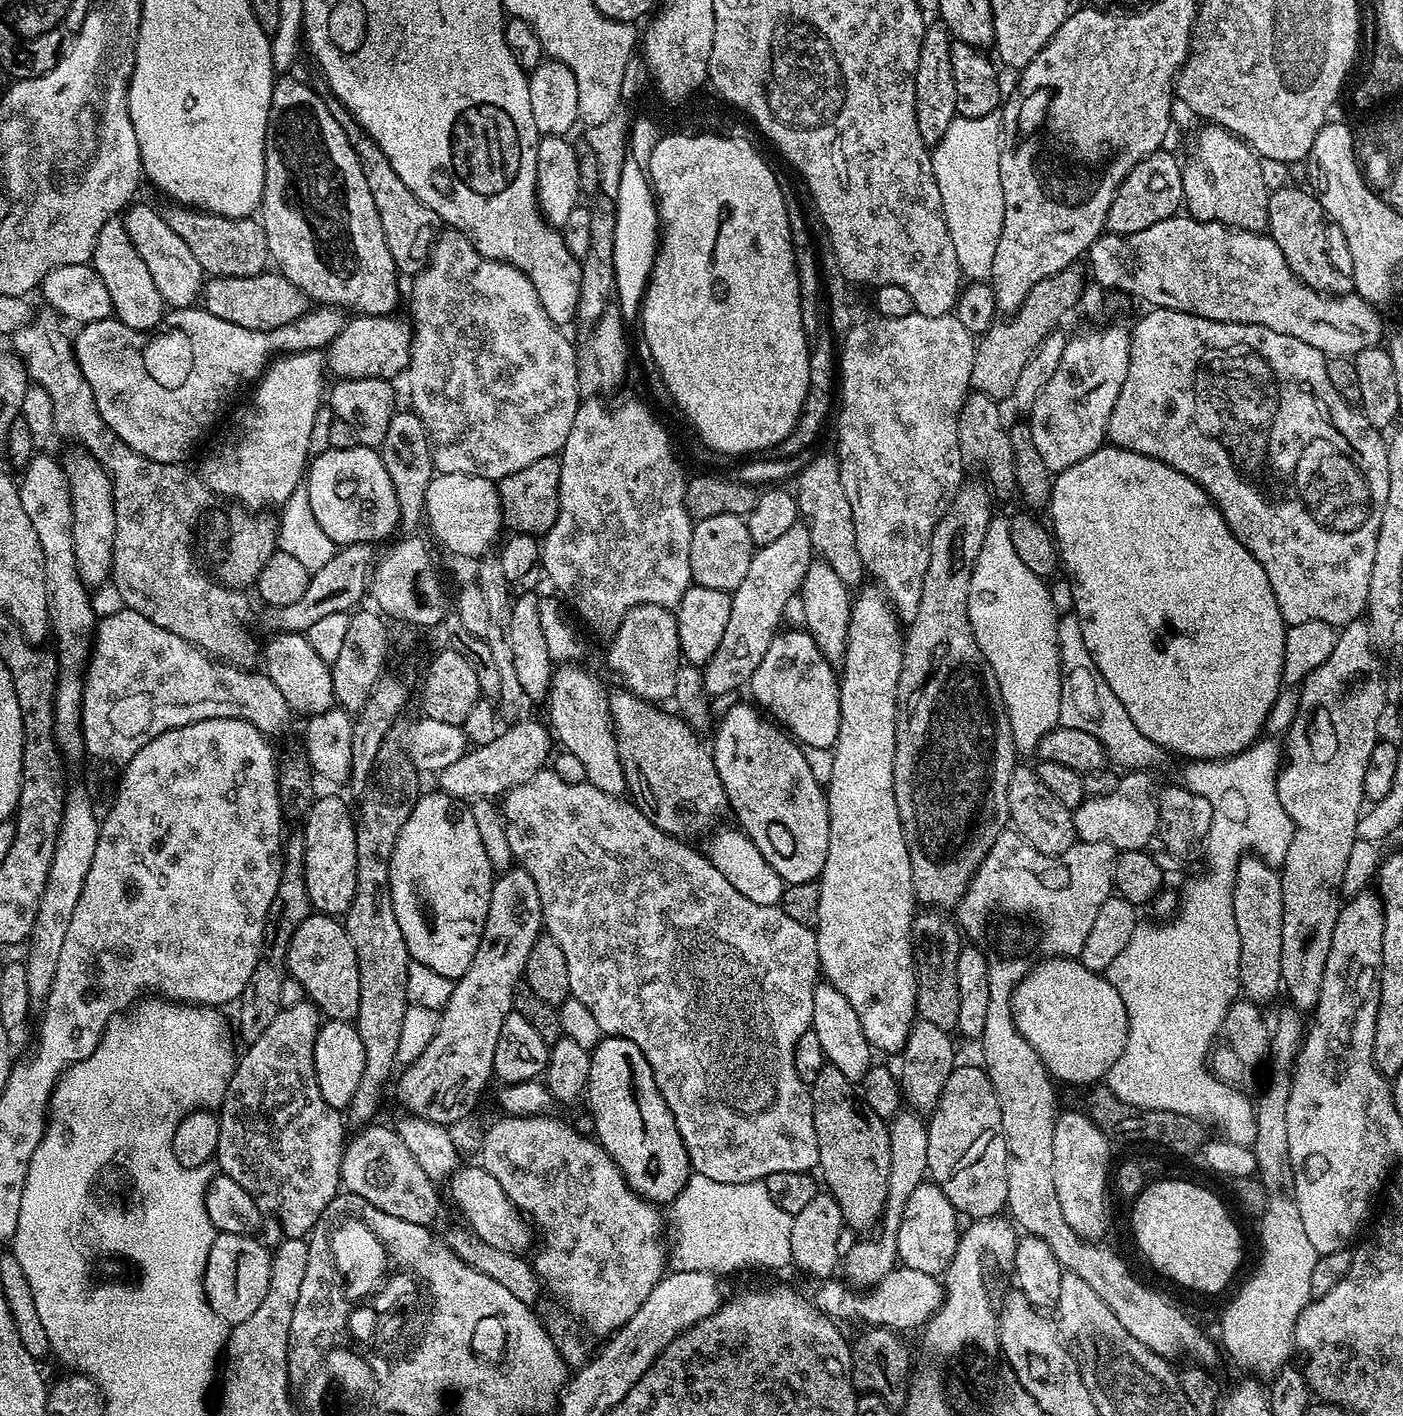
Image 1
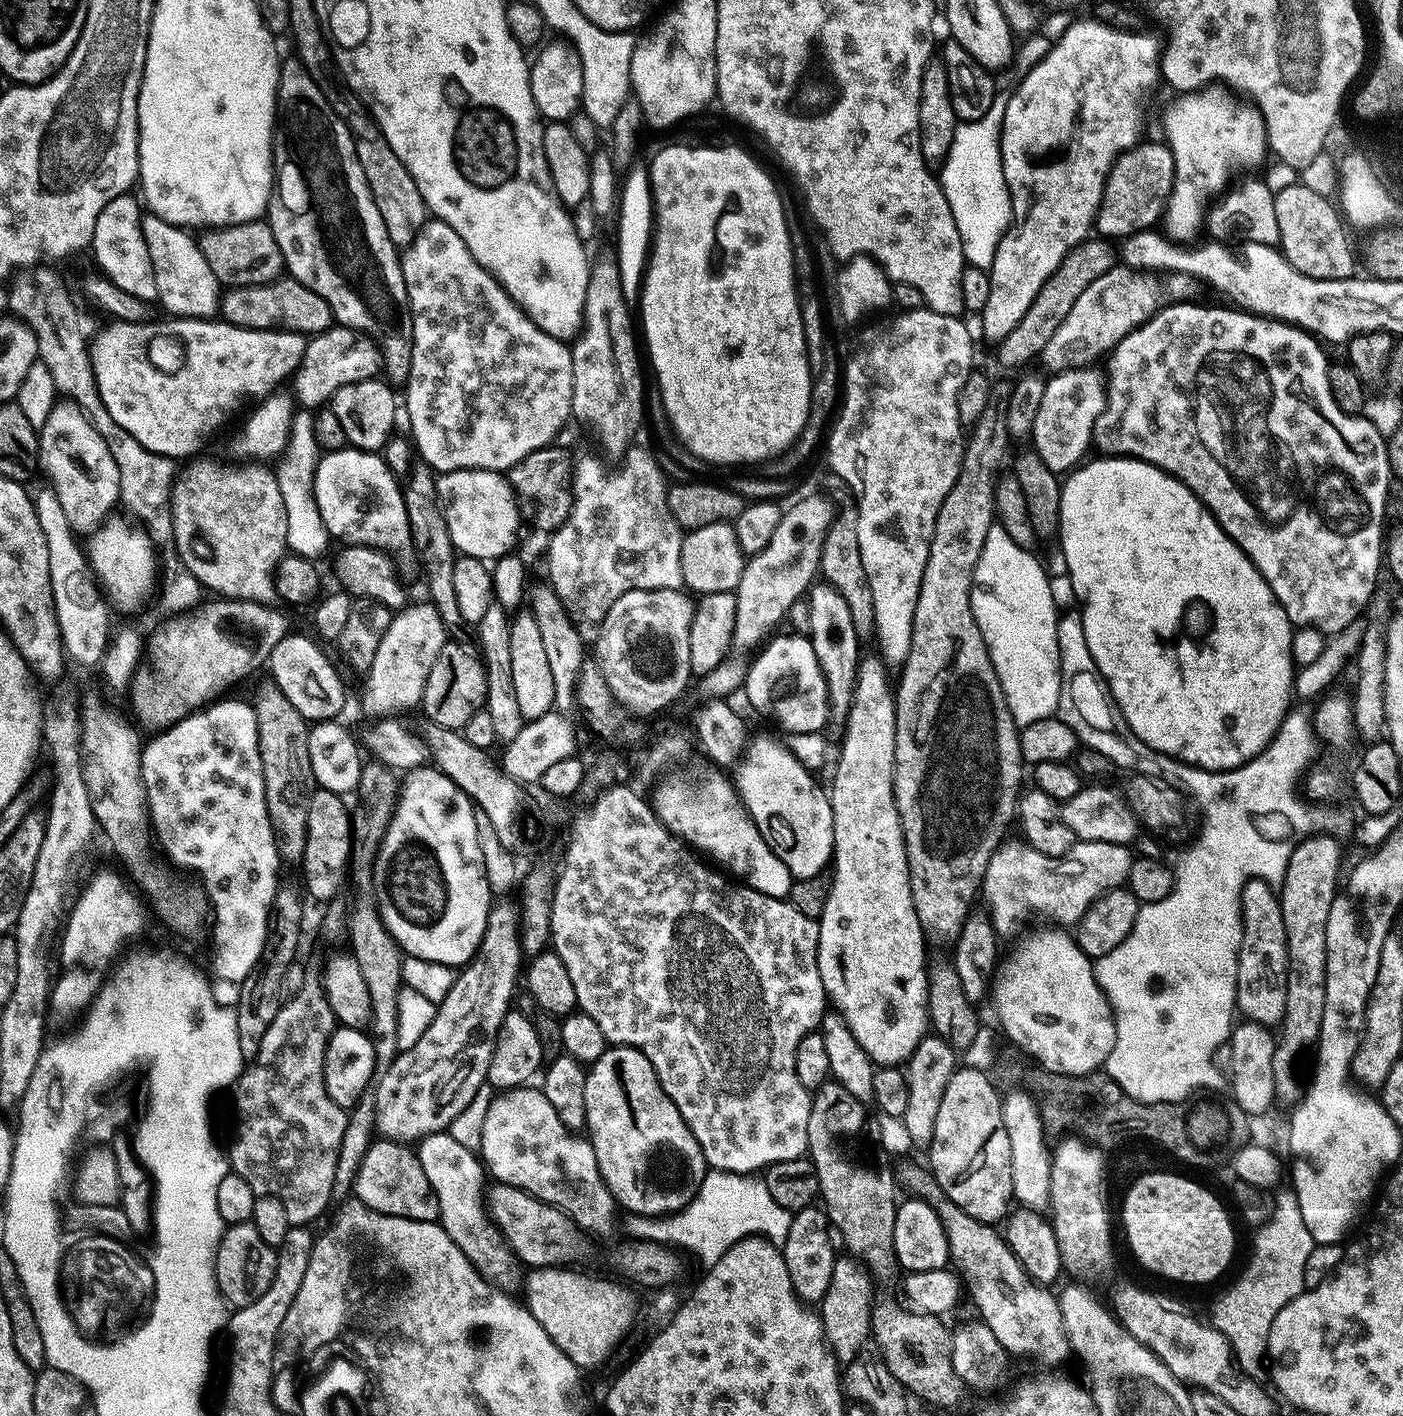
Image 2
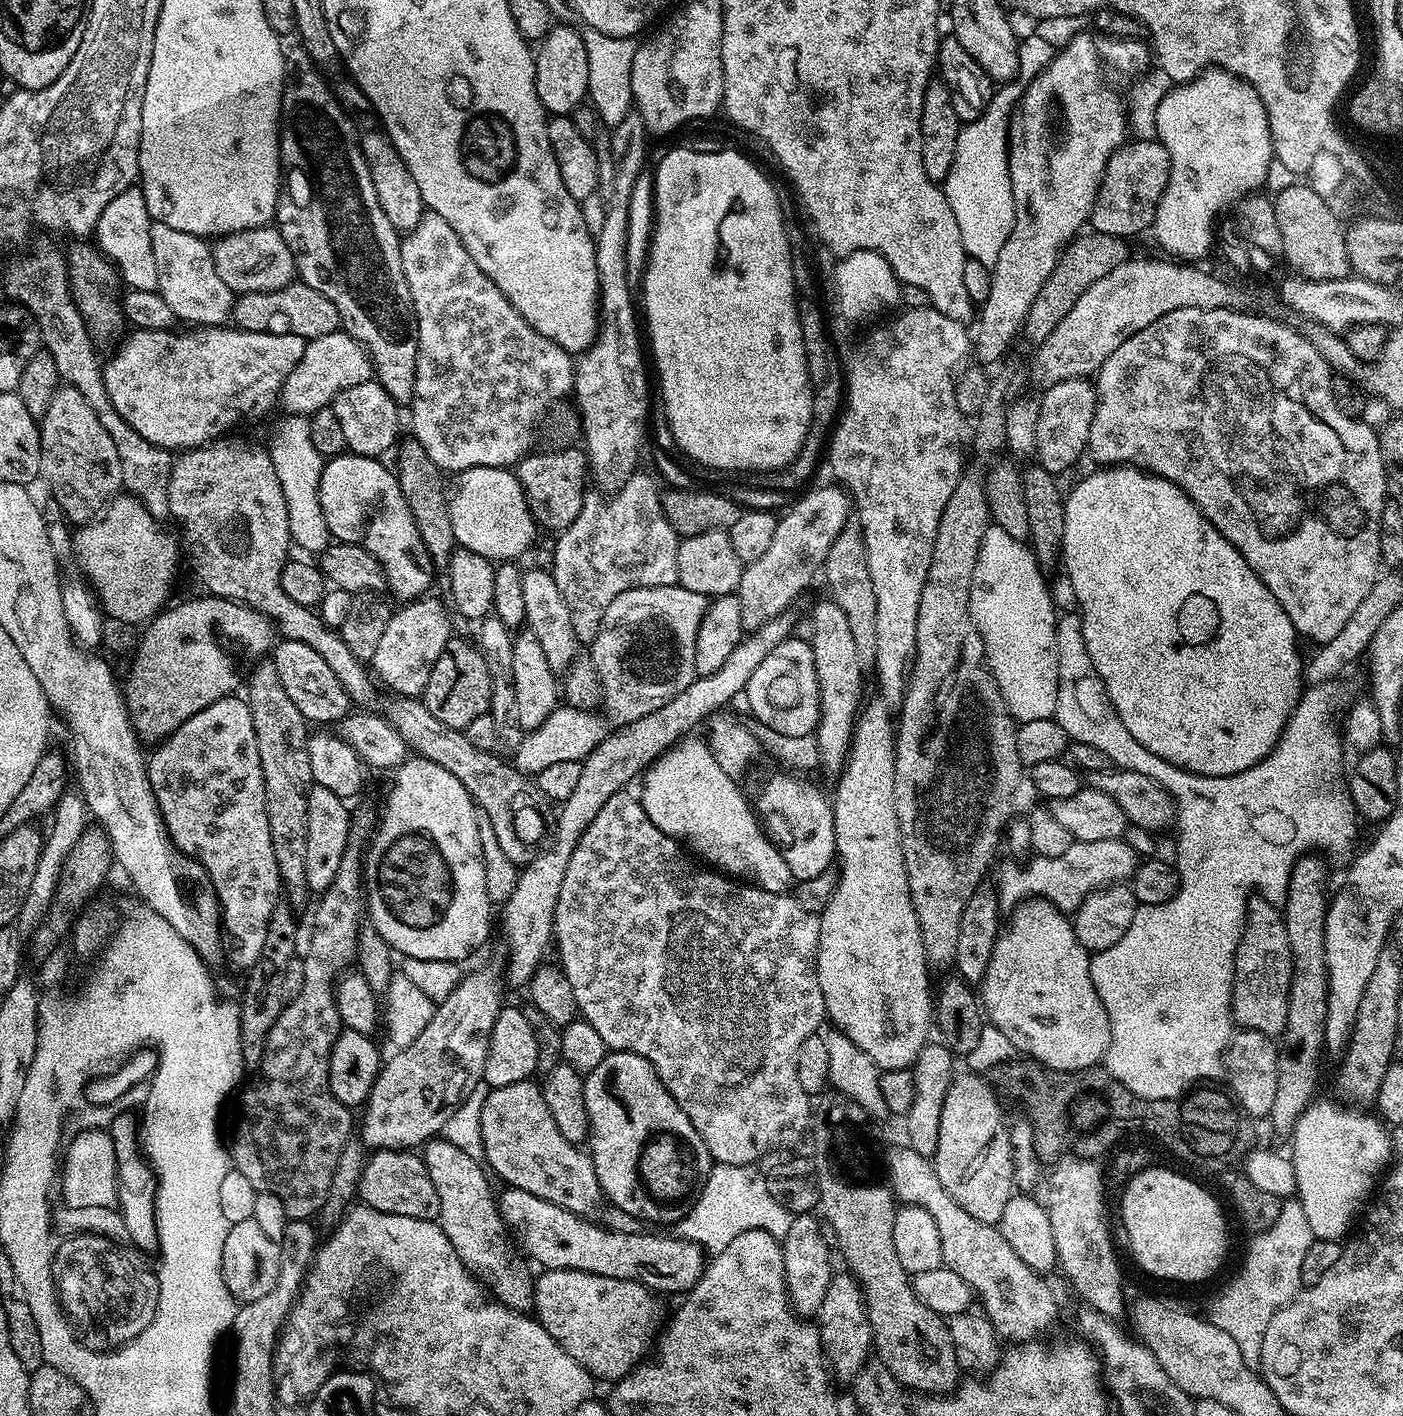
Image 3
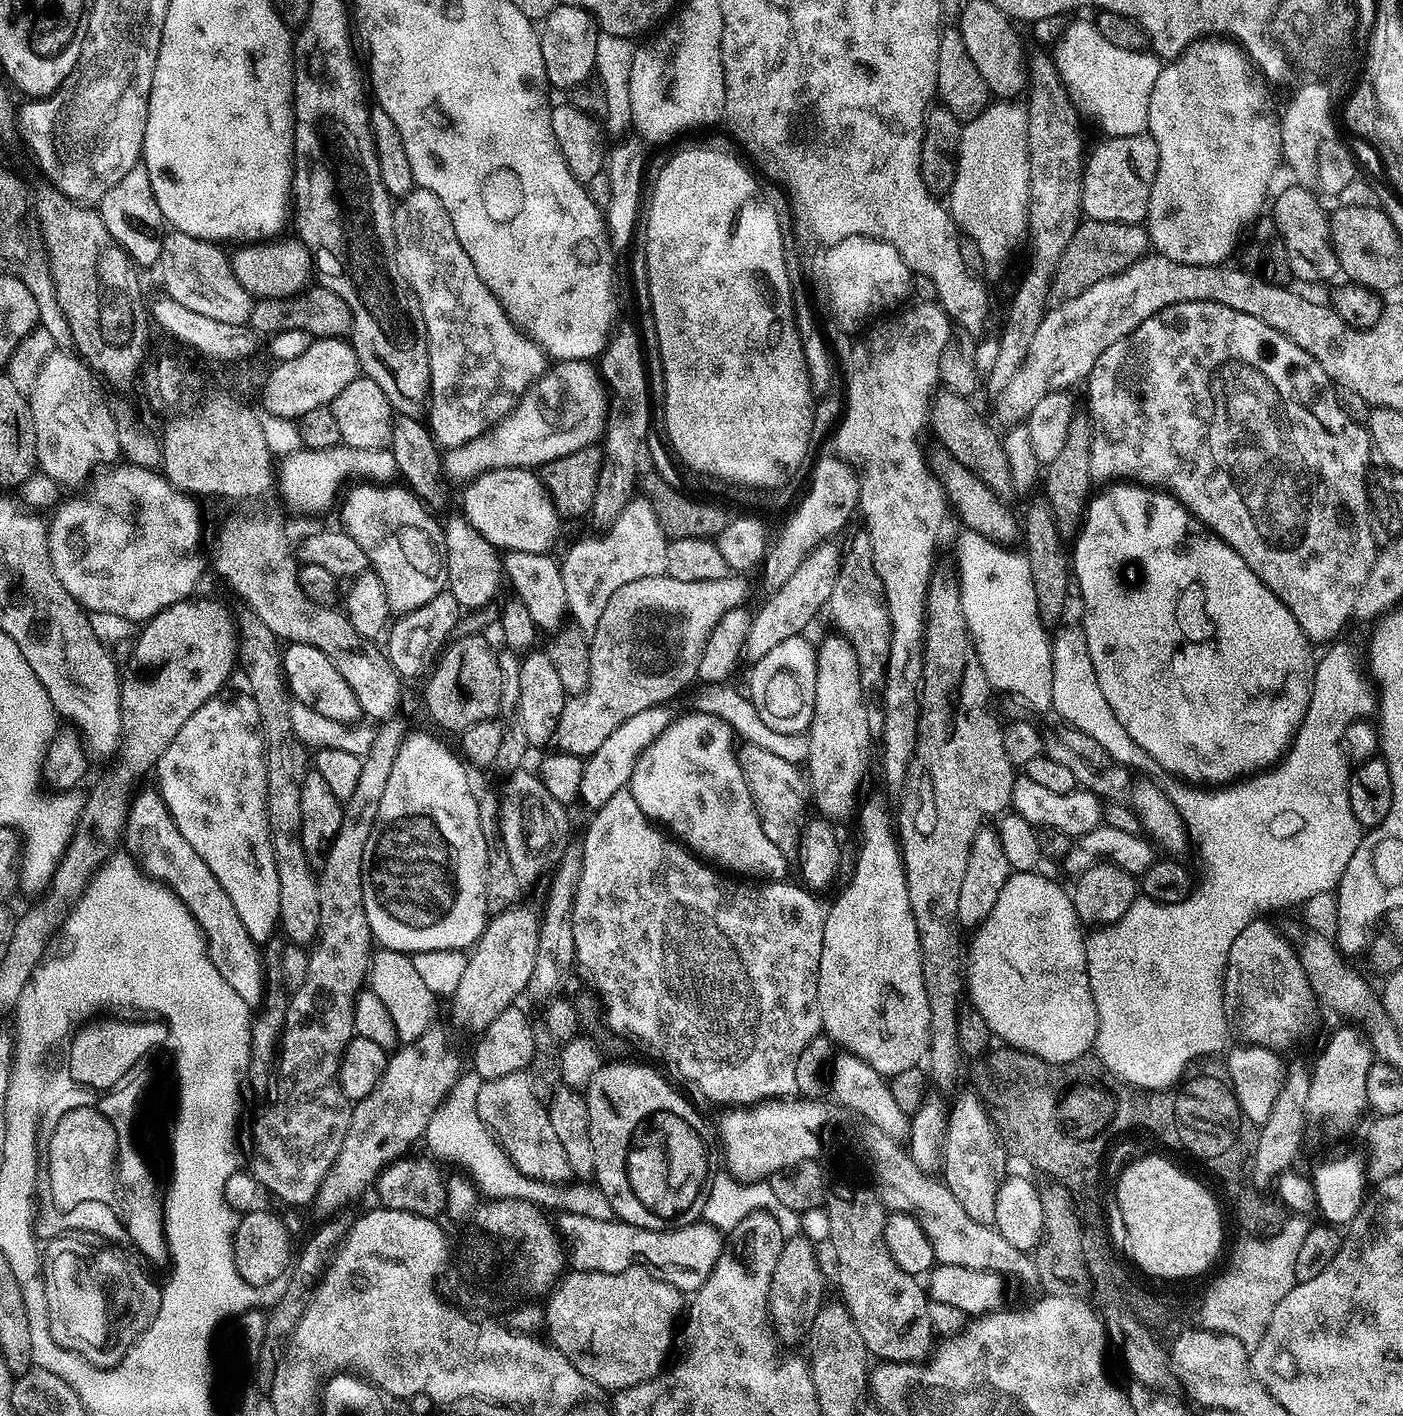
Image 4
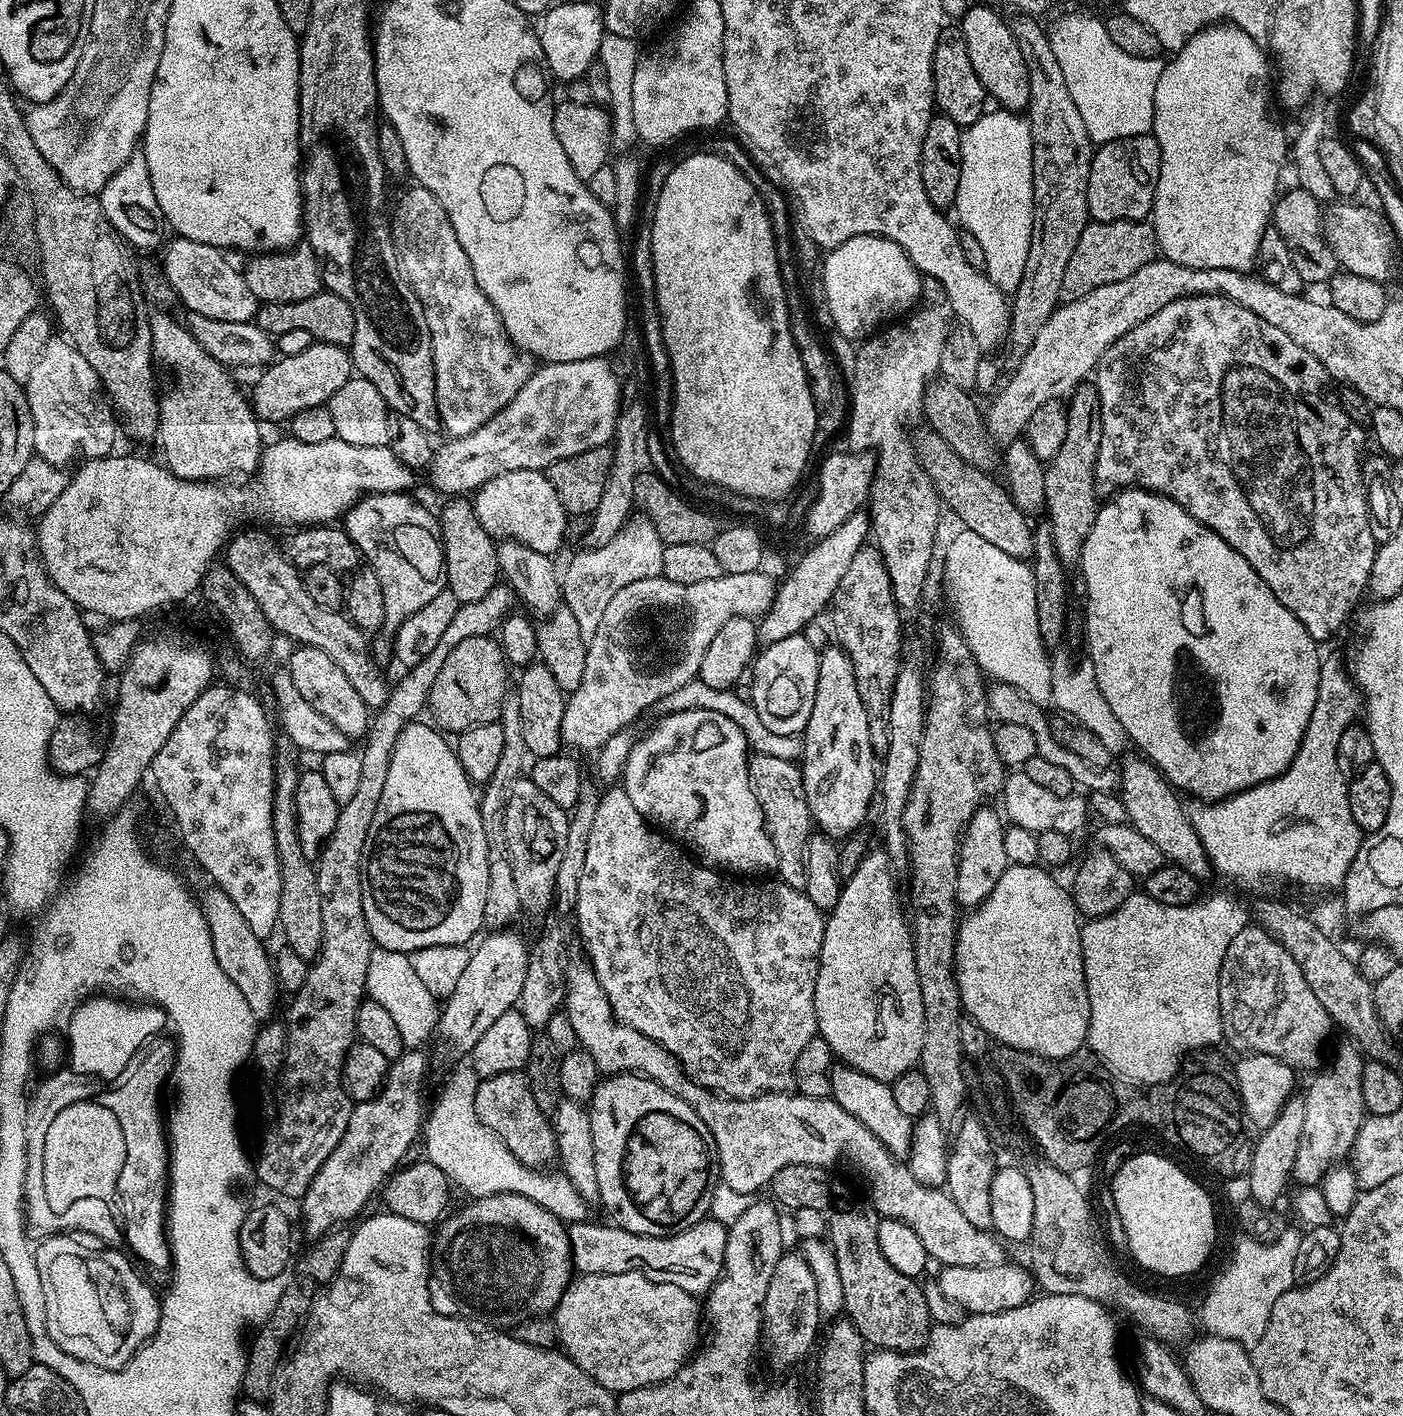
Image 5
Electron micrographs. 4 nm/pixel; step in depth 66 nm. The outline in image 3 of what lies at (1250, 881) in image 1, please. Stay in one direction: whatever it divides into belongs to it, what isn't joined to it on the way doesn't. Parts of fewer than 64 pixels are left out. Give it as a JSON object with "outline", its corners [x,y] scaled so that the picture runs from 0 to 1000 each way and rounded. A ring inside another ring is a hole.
{"outline":[[[895,631],[890,636],[890,646],[887,650],[887,659],[881,669],[880,679],[880,691],[878,691],[878,715],[879,721],[885,727],[890,726],[903,732],[909,733],[913,731],[917,720],[918,698],[921,691],[921,674],[917,662],[917,654],[913,642],[906,638],[902,633]]]}

